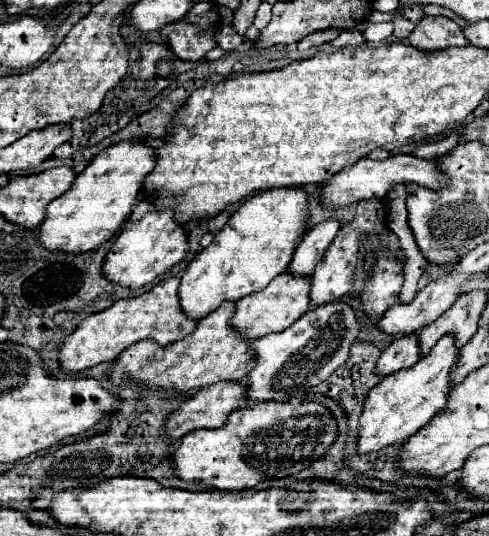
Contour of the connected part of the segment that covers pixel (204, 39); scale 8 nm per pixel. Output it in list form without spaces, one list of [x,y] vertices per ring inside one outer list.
[[[185,19],[177,21],[173,31],[167,35],[169,49],[183,61],[199,61],[203,59],[213,47],[217,47],[215,41],[215,27],[211,29],[199,29],[197,25],[187,23]]]

